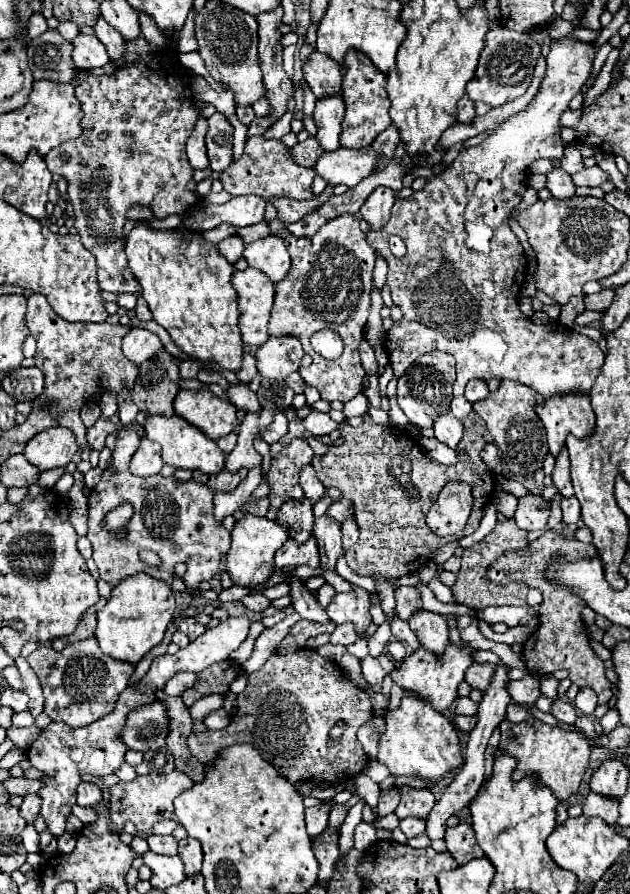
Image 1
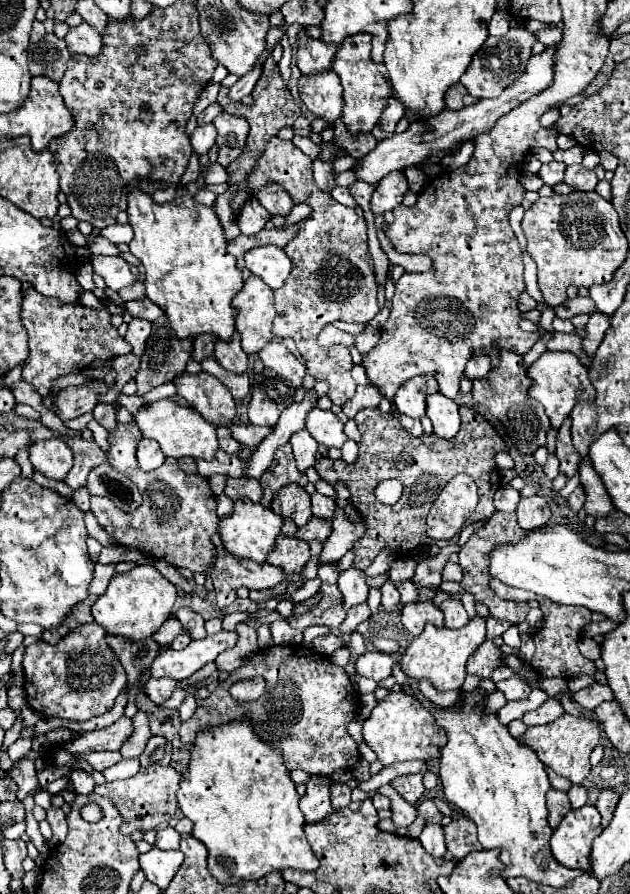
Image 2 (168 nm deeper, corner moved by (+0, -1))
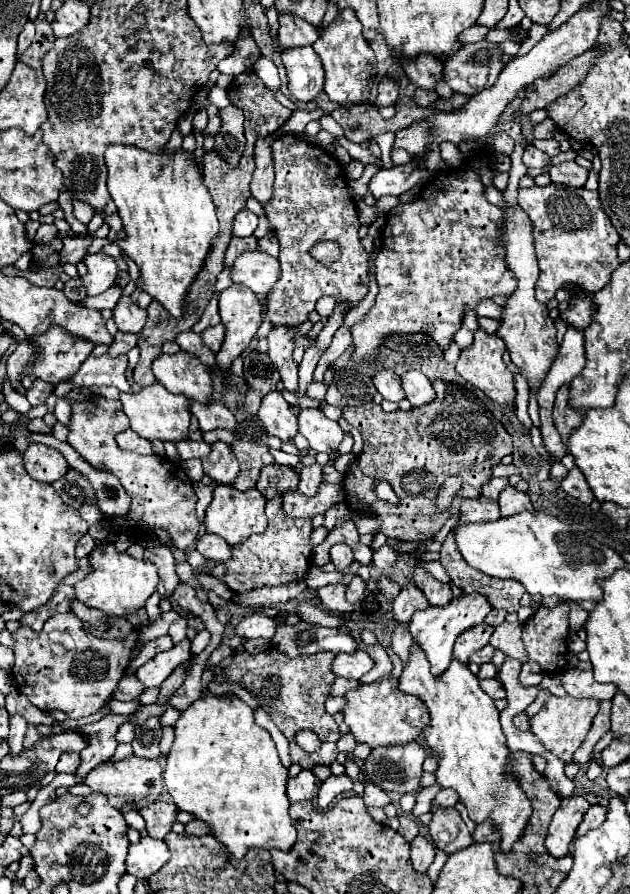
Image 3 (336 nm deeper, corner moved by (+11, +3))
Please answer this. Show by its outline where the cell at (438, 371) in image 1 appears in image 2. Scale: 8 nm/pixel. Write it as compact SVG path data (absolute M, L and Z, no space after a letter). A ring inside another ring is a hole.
M416 376L398 388L394 404L398 412L408 414L410 418L422 418L426 414L426 396L434 392L438 392L438 384L434 378Z

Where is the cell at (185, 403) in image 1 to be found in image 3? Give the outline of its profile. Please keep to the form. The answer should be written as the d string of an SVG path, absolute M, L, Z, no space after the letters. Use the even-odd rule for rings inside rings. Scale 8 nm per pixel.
M187 352L161 354L153 362L153 374L173 394L183 394L201 404L209 404L213 398L211 372Z

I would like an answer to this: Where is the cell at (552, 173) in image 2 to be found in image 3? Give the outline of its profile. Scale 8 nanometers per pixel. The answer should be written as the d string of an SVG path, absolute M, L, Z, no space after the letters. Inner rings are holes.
M527 146L525 154L523 154L523 164L527 168L541 168L541 170L545 170L551 164L551 158L545 152L537 150L535 146Z

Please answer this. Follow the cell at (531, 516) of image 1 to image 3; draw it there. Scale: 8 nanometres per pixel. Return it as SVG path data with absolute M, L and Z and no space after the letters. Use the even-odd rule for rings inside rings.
M513 486L505 488L499 496L499 508L503 516L515 516L519 512L533 512L533 504L525 492L515 490Z

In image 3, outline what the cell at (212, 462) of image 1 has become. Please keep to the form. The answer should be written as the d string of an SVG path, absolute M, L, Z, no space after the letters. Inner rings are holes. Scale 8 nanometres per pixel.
M155 382L141 392L133 394L121 394L121 404L123 412L131 420L131 430L135 430L139 436L147 440L161 440L161 442L179 442L179 440L189 440L189 400L179 394L167 392L163 384Z

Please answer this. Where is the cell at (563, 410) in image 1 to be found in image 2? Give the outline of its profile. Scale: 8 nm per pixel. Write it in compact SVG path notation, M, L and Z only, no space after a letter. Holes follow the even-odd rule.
M546 350L528 368L528 376L532 380L530 396L536 398L544 406L554 428L560 428L560 424L568 418L570 410L574 408L574 404L578 400L592 400L596 396L596 392L588 380L588 368L582 366L578 356L574 356L572 352L550 352L550 350Z

